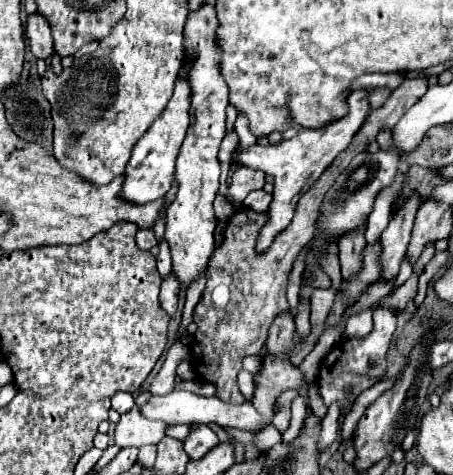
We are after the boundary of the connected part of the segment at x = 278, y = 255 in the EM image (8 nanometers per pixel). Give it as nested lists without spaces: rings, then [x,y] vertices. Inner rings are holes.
[[[415,76],[407,78],[391,96],[385,100],[383,106],[371,110],[367,116],[365,126],[355,134],[351,146],[341,152],[333,164],[323,172],[323,176],[311,186],[311,190],[299,200],[295,216],[287,230],[283,230],[273,244],[269,246],[267,252],[257,254],[255,252],[255,242],[259,236],[259,230],[267,222],[267,214],[253,212],[249,208],[239,208],[235,214],[229,218],[227,230],[225,230],[225,240],[223,244],[213,252],[209,270],[207,270],[207,286],[201,294],[199,304],[195,306],[193,312],[193,322],[197,324],[197,332],[193,334],[193,346],[191,346],[191,362],[195,366],[195,372],[199,378],[205,382],[213,384],[217,388],[217,398],[229,404],[243,404],[245,398],[239,392],[237,386],[237,374],[243,368],[243,358],[251,354],[259,354],[265,346],[269,326],[277,314],[283,314],[289,310],[287,302],[287,278],[293,268],[295,258],[303,250],[303,246],[313,238],[313,224],[319,216],[319,206],[323,202],[325,192],[333,186],[337,176],[349,166],[349,162],[359,154],[359,152],[377,152],[377,132],[379,130],[391,130],[397,120],[427,92],[427,76]],[[217,284],[227,284],[231,290],[231,300],[225,310],[213,310],[211,302],[211,292]]]

